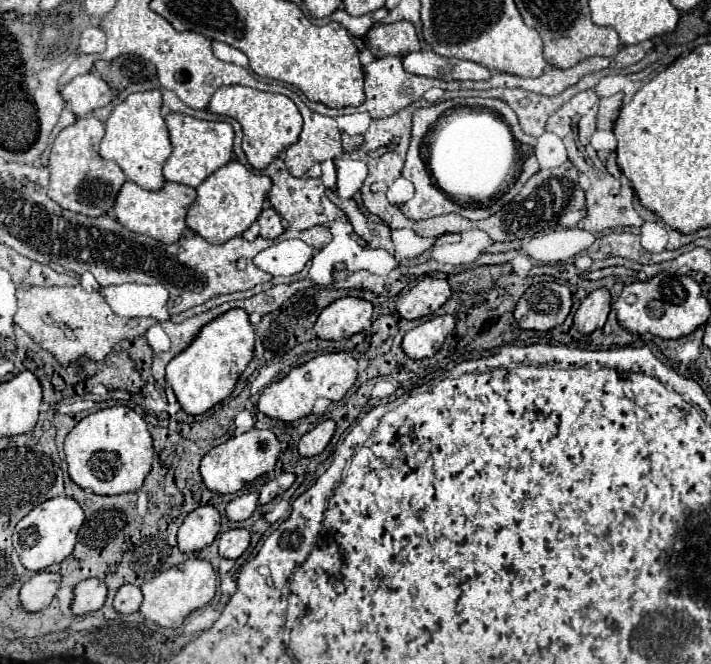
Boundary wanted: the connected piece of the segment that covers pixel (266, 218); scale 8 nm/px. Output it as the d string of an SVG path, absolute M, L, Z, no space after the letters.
M268 207L268 209L264 209L260 213L258 225L260 225L260 237L264 237L264 239L276 239L284 231L282 219L280 219L280 215L272 207Z

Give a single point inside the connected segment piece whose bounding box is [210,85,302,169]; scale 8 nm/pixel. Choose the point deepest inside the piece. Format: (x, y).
(271, 122)

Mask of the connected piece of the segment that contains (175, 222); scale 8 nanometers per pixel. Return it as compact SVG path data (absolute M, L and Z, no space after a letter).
M126 181L124 187L120 189L120 195L116 197L114 213L116 213L118 223L134 233L154 237L162 243L176 243L188 229L186 213L194 201L196 201L196 189L192 189L188 185L166 181L160 191L146 191L142 187L138 187L136 183Z

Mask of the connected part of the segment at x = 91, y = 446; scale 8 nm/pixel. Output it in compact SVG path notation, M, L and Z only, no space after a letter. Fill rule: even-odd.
M110 407L84 417L64 441L70 479L96 495L138 491L150 471L154 449L146 421L130 407Z

